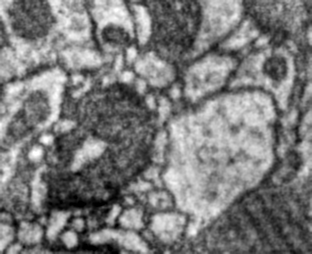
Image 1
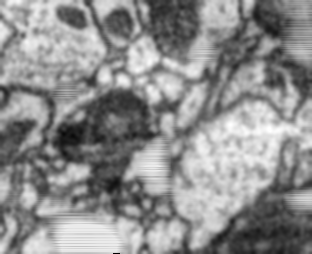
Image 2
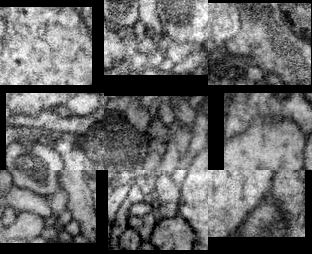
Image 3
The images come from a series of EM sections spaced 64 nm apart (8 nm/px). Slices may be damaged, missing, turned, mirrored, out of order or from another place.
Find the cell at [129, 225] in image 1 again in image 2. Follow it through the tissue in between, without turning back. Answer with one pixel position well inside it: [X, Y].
[131, 232]

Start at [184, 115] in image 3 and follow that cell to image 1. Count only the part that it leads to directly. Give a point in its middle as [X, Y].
[160, 74]

